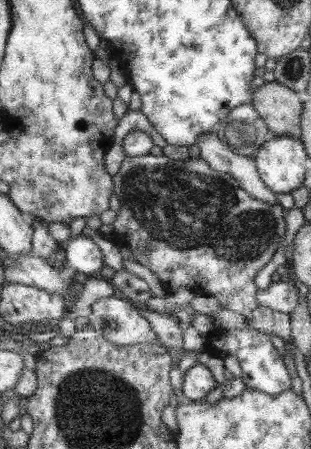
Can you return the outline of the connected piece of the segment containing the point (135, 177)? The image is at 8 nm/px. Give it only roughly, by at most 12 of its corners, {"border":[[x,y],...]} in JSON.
{"border":[[125,157],[110,229],[168,293],[216,298],[291,341],[255,300],[281,206],[204,159]]}

